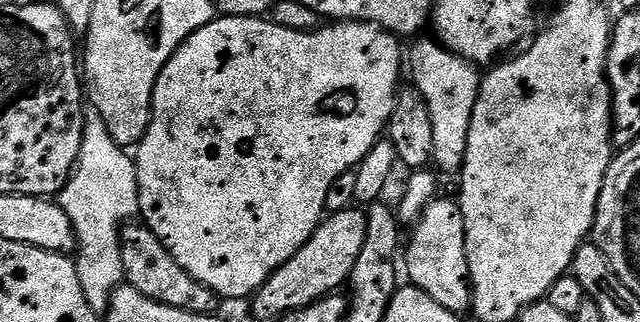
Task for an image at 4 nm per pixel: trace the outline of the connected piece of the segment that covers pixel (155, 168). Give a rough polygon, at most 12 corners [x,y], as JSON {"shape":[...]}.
{"shape":[[224,18],[177,47],[139,214],[220,299],[384,137],[399,42]]}

